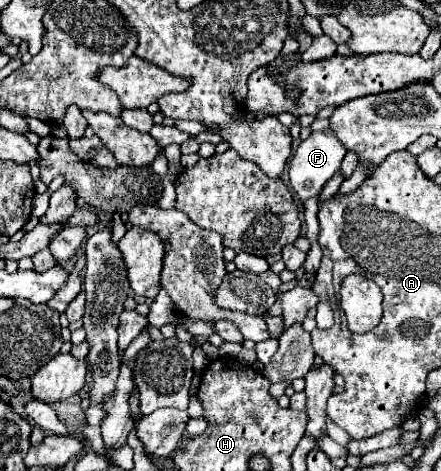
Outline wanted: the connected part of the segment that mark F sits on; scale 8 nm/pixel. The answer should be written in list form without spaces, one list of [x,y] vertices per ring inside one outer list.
[[[313,131],[305,141],[301,141],[301,145],[297,147],[293,159],[291,159],[291,167],[289,167],[289,183],[291,189],[297,193],[297,197],[301,201],[321,193],[323,185],[333,177],[335,171],[339,171],[341,161],[345,157],[347,149],[345,145],[335,137],[335,133],[323,133],[323,131]]]

